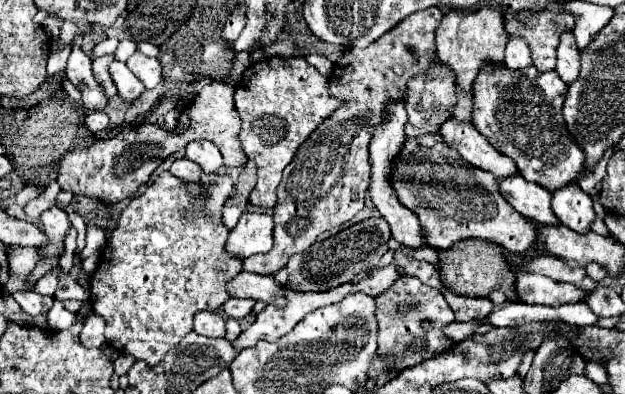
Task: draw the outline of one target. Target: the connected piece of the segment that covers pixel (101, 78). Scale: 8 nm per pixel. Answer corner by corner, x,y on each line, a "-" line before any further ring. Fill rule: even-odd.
103,55
103,57
93,59
93,75
95,75
97,83
101,83
101,87
105,89
107,97
115,97
117,95
117,87
113,85
111,75
109,75
109,63
111,61
113,61
113,55

